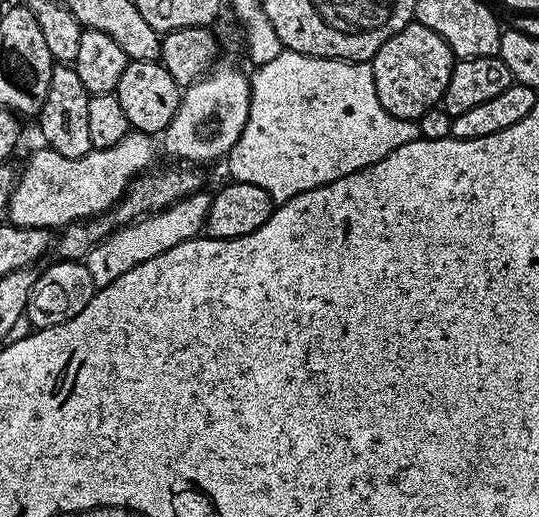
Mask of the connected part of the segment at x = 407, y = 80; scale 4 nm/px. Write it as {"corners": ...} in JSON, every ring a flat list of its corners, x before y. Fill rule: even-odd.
{"corners":[[415,20,404,26,372,58,376,95,384,111,388,111,393,117,409,121,423,117,429,109,441,102,444,87,448,87,448,79,452,79,455,60,448,43,444,43,444,39,436,35,436,31]]}

